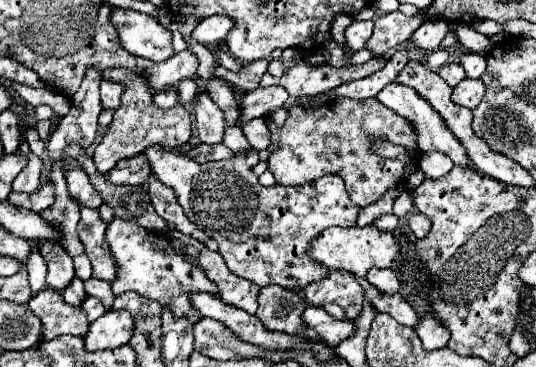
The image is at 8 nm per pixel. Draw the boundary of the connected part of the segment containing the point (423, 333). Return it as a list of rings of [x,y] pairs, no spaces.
[[[427,313],[419,319],[419,323],[415,325],[415,331],[427,351],[445,347],[449,341],[449,329],[445,329],[445,325],[441,325],[431,313]]]

